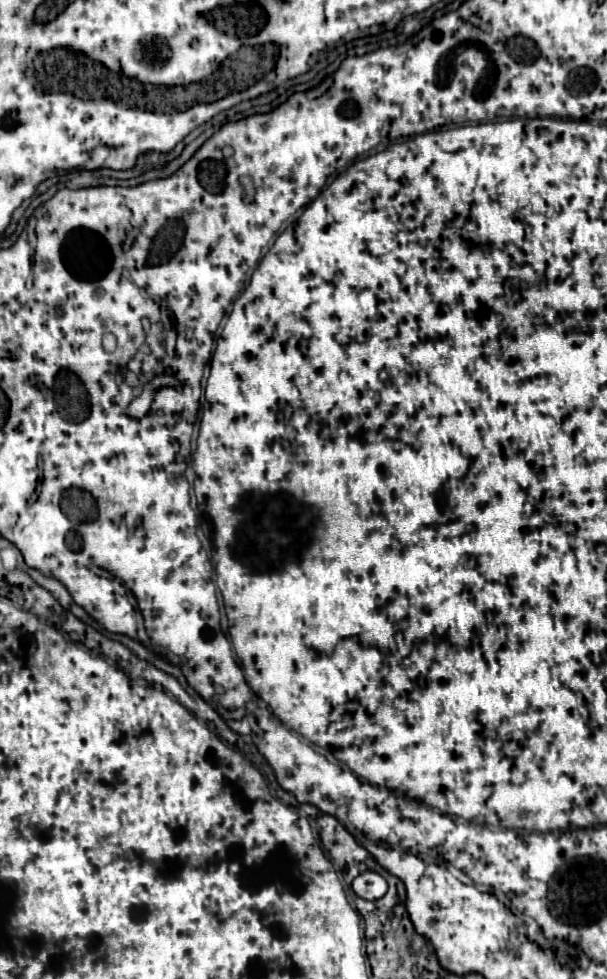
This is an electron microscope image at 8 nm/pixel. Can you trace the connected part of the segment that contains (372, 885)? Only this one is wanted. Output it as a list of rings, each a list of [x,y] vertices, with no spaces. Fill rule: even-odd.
[[[368,870],[368,872],[362,872],[358,878],[354,878],[352,890],[356,892],[356,896],[360,896],[364,900],[378,900],[386,894],[388,884],[380,874]]]

